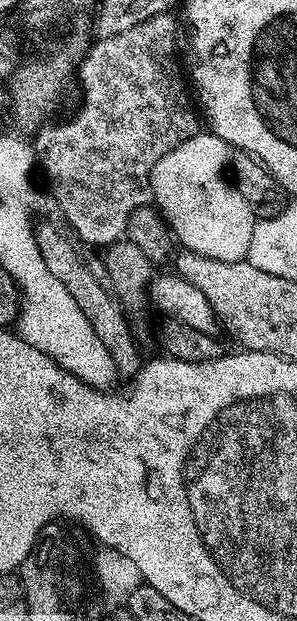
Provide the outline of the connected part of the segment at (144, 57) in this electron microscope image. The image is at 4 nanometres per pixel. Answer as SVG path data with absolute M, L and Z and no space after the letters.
M171 16L148 17L139 25L115 31L111 35L114 37L103 48L95 47L80 65L80 76L82 72L86 79L86 102L80 112L62 123L46 125L39 130L34 141L40 168L54 182L52 188L71 224L69 227L84 244L105 248L123 237L130 215L137 208L151 203L150 171L156 162L160 162L160 158L164 158L164 154L172 151L179 142L199 131L200 116L192 103L183 65L182 68L178 65L178 48L174 45L178 40L178 24Z

